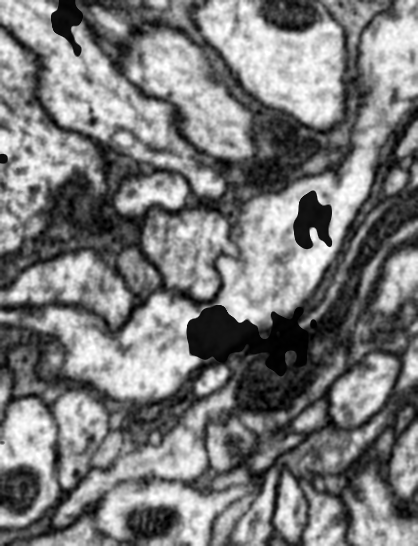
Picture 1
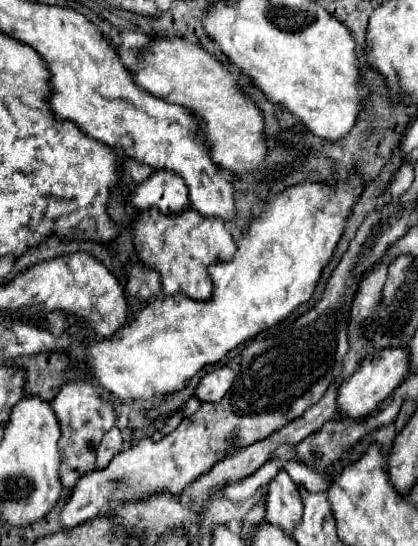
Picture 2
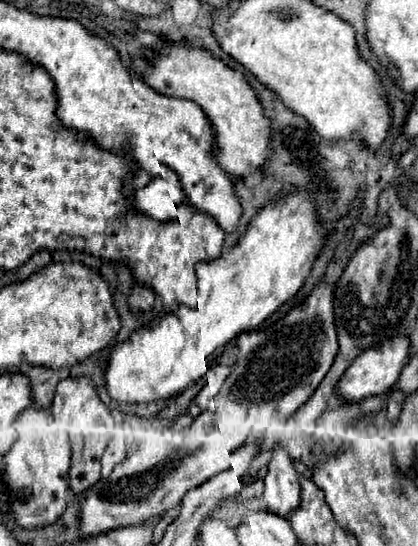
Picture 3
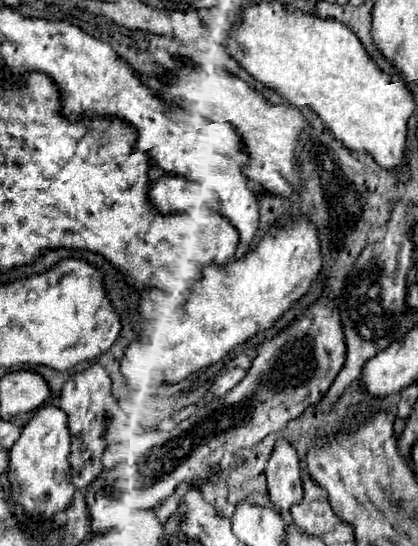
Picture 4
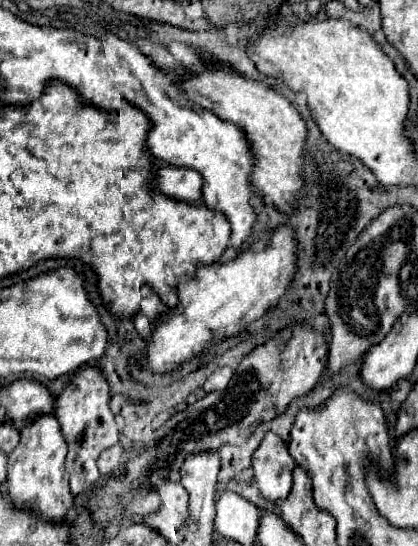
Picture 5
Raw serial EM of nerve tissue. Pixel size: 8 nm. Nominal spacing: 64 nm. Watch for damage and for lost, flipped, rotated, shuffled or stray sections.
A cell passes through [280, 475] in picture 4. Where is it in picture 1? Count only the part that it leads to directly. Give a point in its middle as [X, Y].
[290, 513]

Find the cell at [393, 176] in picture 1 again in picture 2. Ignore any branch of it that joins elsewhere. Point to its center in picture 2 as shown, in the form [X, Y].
[401, 184]

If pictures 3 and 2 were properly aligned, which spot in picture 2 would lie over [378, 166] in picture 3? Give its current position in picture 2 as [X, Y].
[384, 173]

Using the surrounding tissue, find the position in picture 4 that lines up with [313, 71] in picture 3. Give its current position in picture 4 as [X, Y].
[313, 76]

